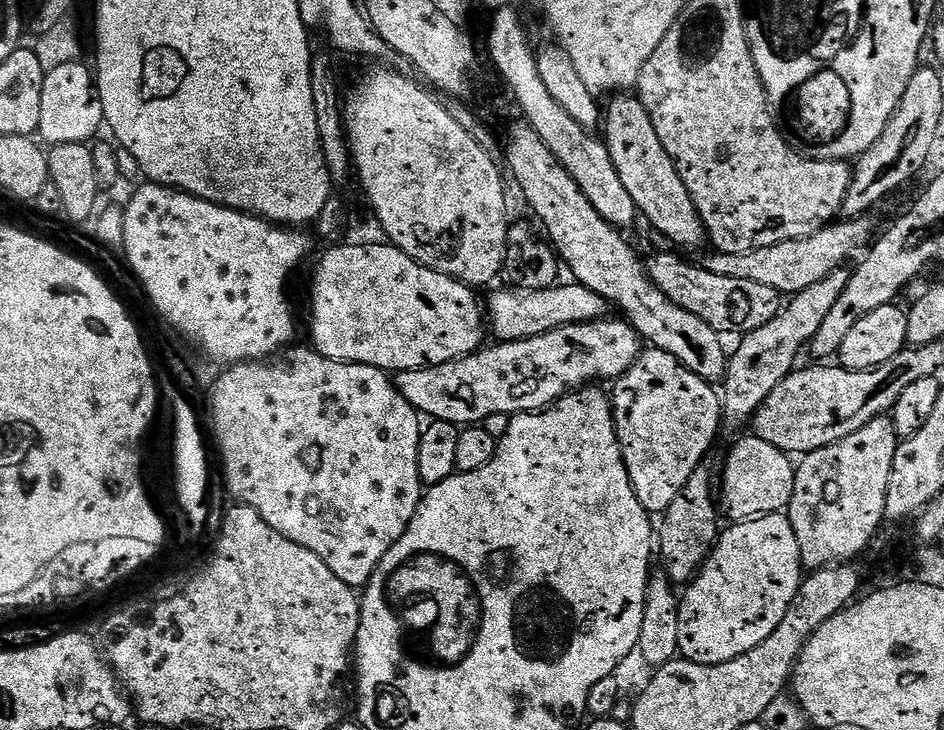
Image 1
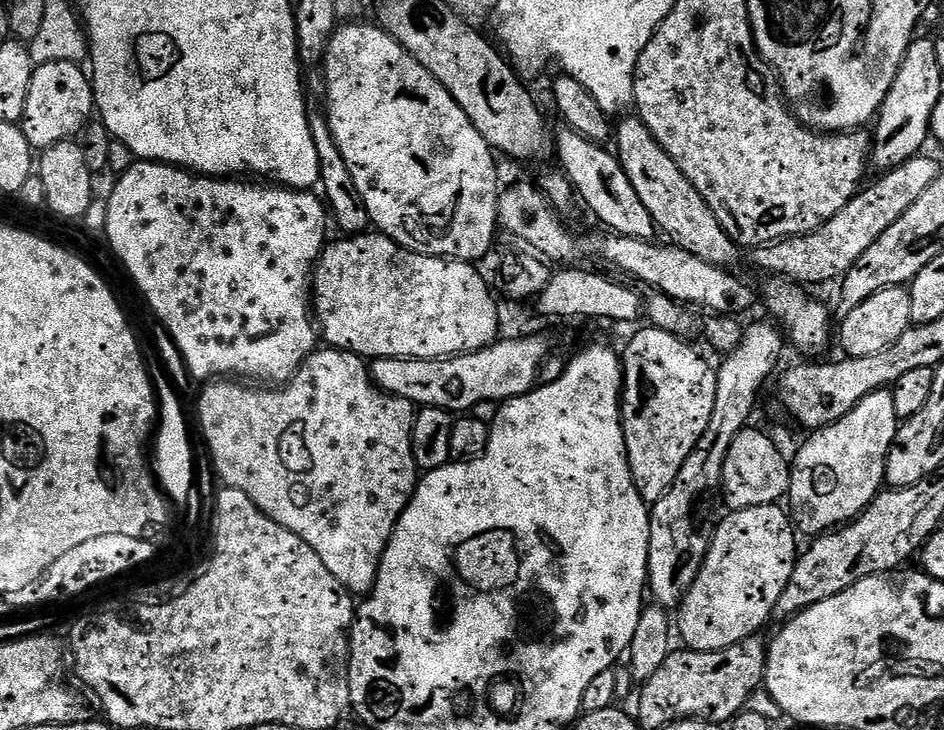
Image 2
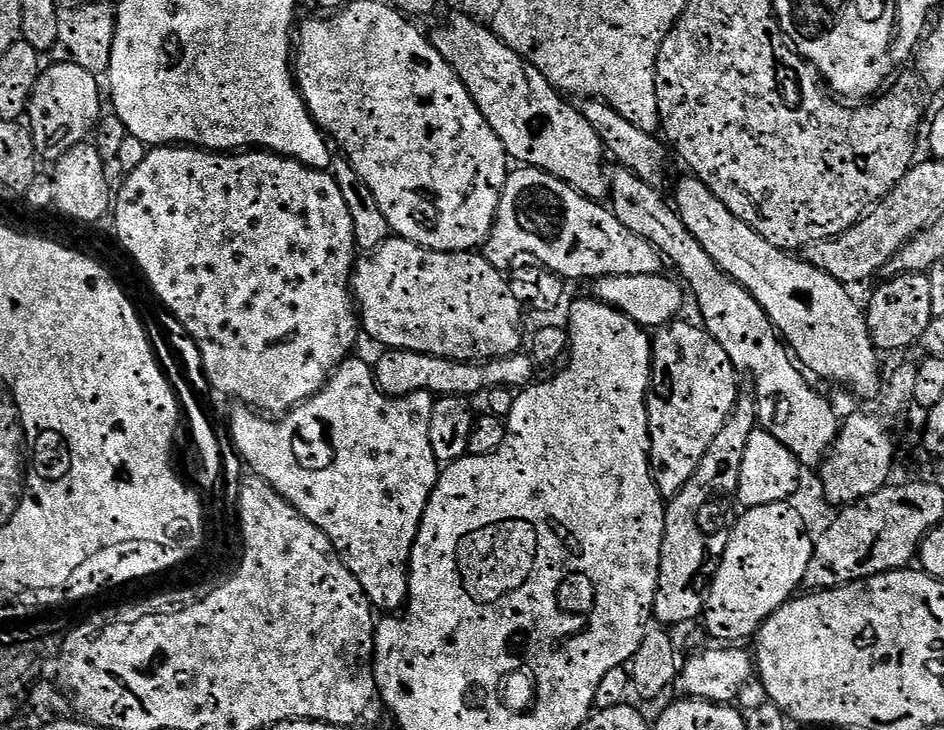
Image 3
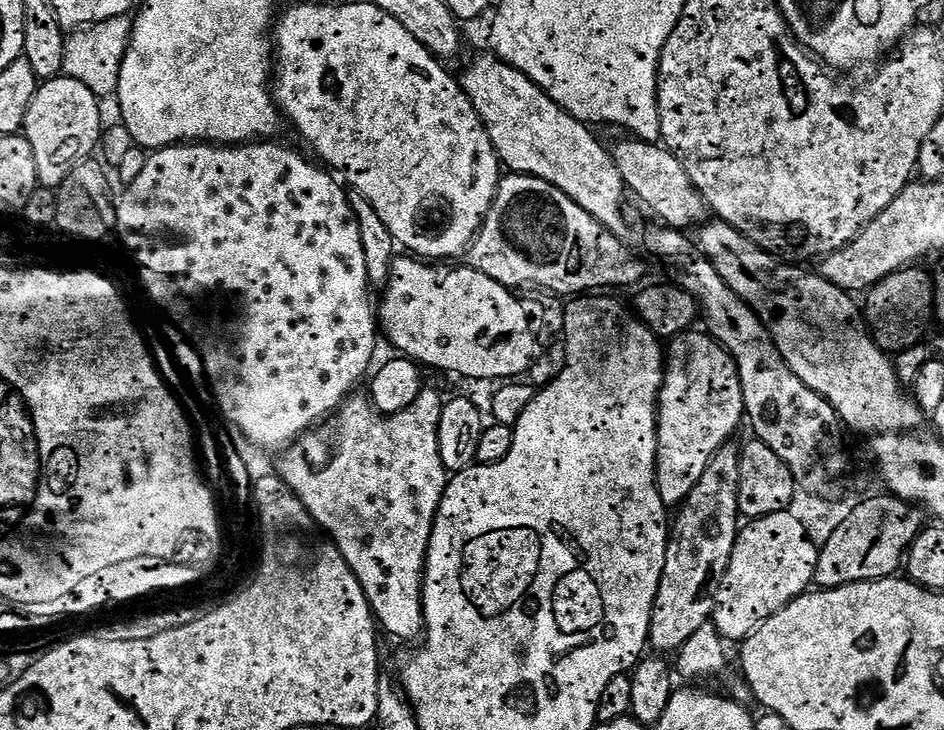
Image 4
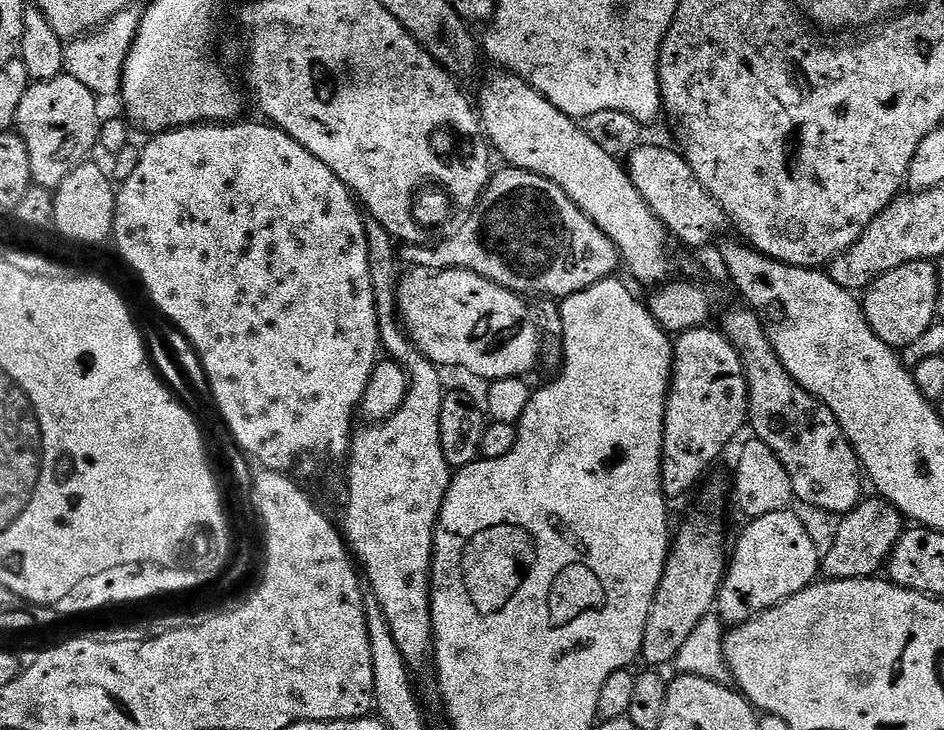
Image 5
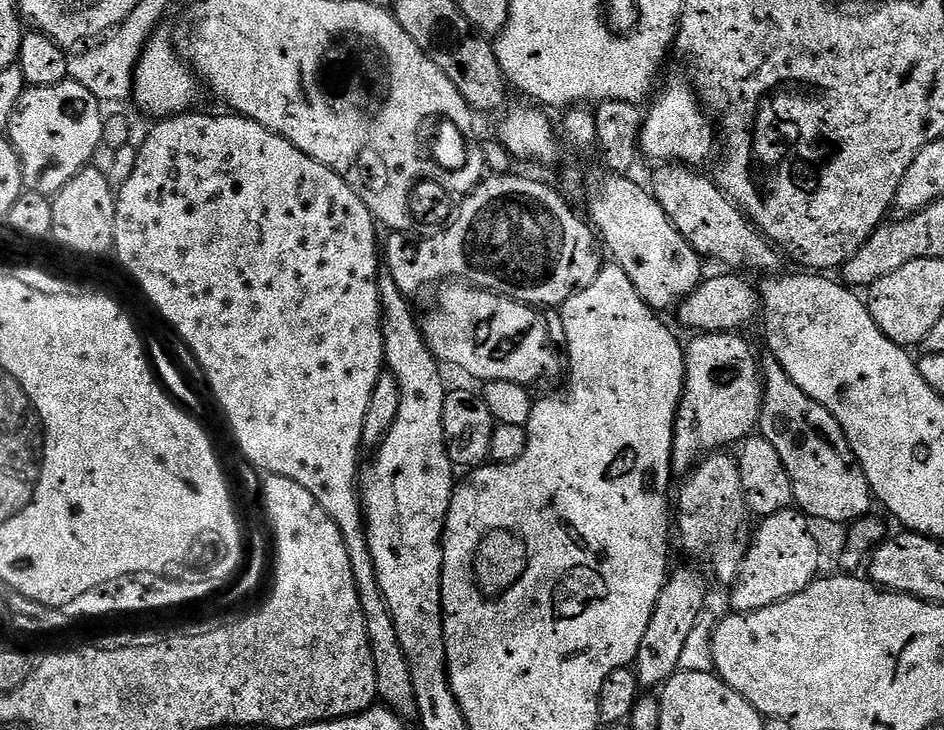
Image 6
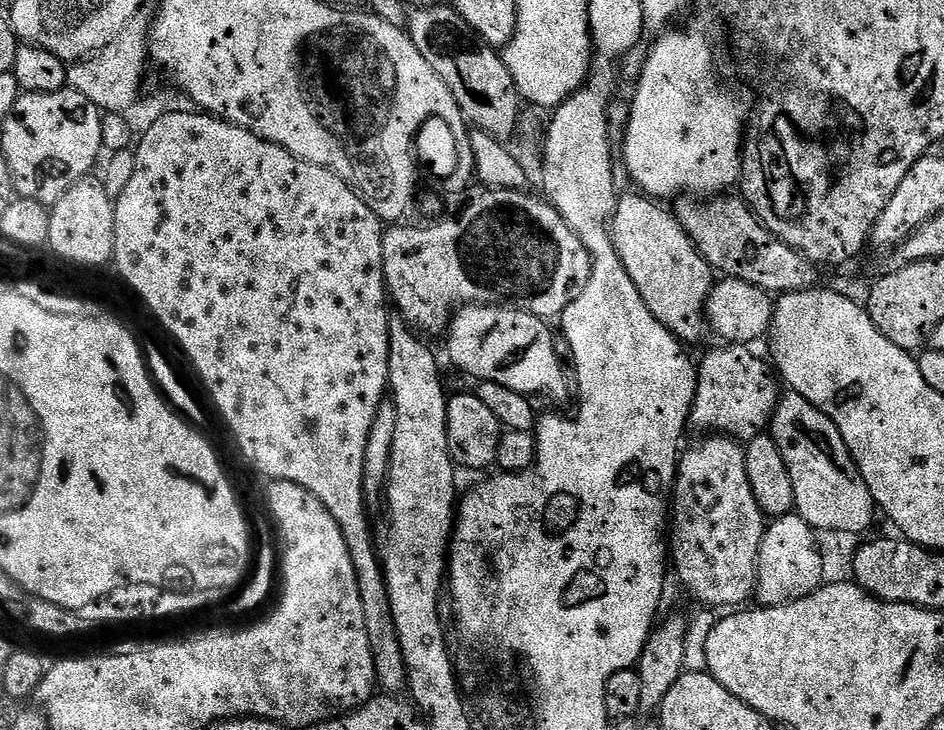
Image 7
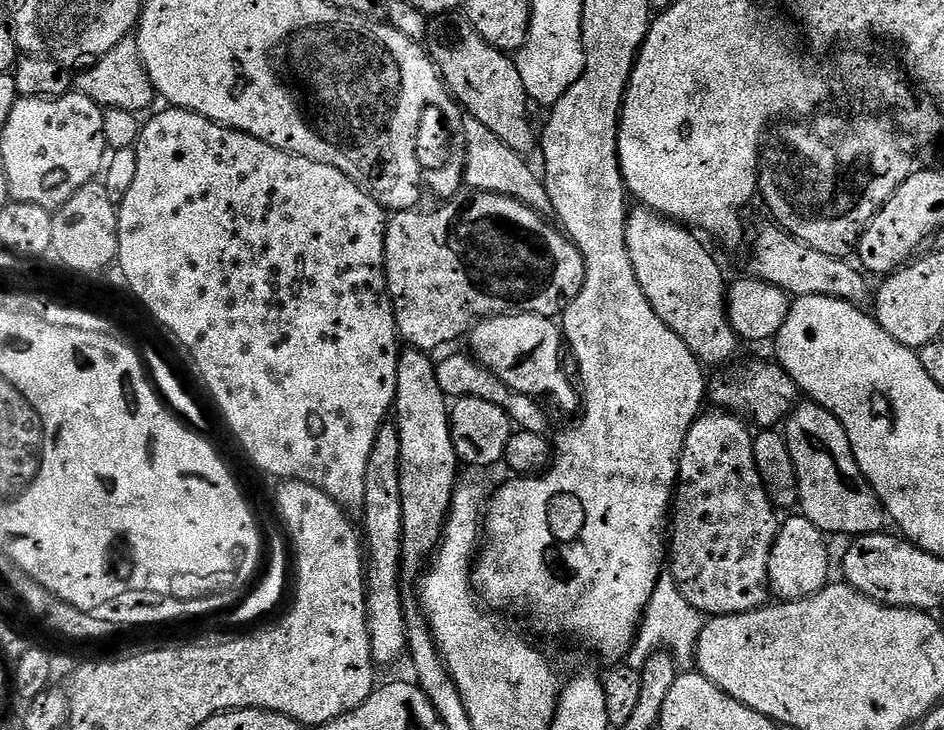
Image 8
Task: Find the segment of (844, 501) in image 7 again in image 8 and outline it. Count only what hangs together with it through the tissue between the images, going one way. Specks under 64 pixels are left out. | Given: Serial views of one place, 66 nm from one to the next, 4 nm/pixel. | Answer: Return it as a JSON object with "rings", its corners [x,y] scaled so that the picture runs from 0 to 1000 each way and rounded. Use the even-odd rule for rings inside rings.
{"rings":[[[849,551],[836,567],[835,574],[829,577],[828,596],[837,616],[837,627],[841,633],[841,644],[845,655],[847,673],[845,696],[855,712],[862,715],[862,721],[874,732],[887,729],[890,734],[898,734],[897,737],[919,734],[938,722],[939,703],[932,695],[932,684],[928,681],[928,675],[911,648],[911,640],[903,621],[900,600],[896,600],[896,589],[892,589],[892,578],[888,578],[883,567],[879,567],[865,553]]]}

